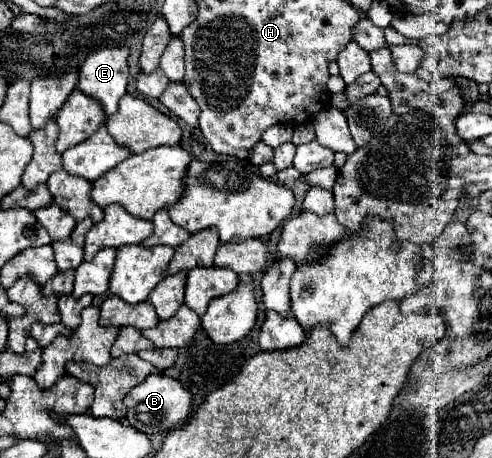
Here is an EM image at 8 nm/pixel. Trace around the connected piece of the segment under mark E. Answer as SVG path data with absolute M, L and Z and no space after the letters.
M102 48L90 54L80 68L78 88L96 98L106 116L118 110L118 100L126 94L128 86L128 48Z

